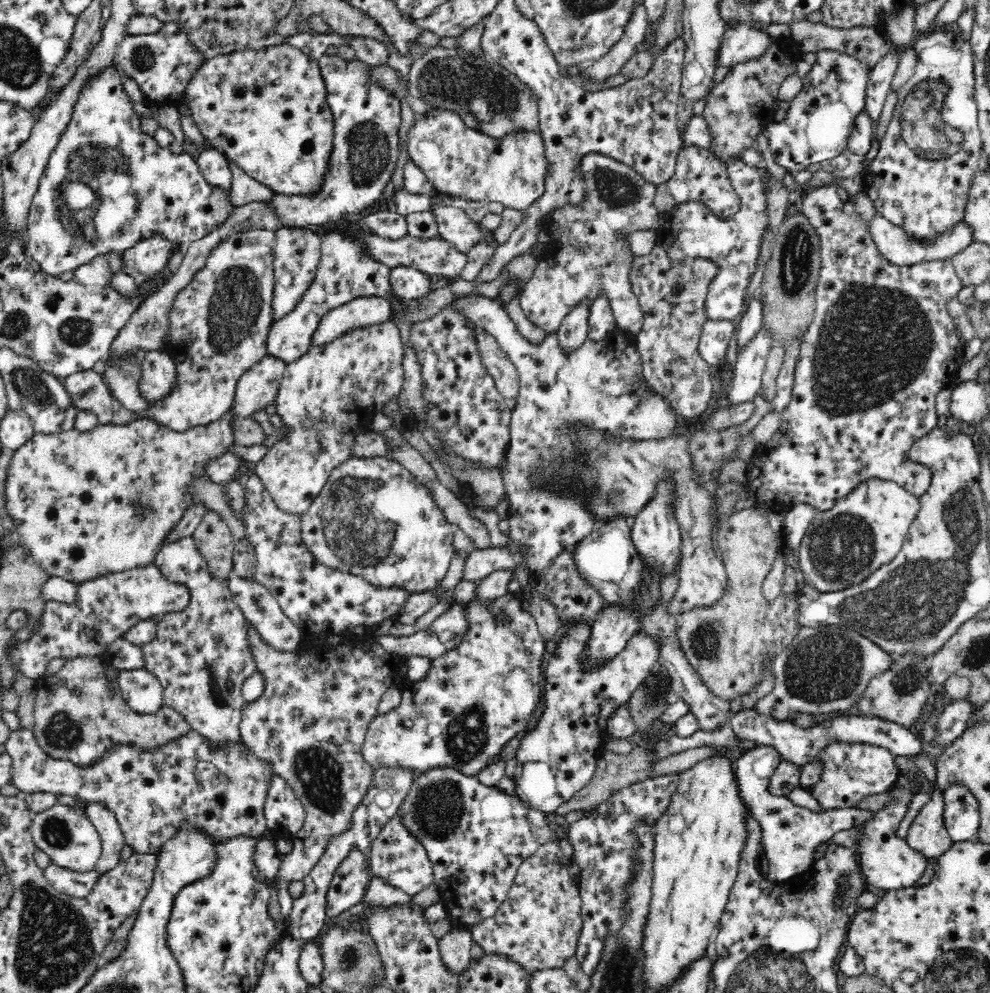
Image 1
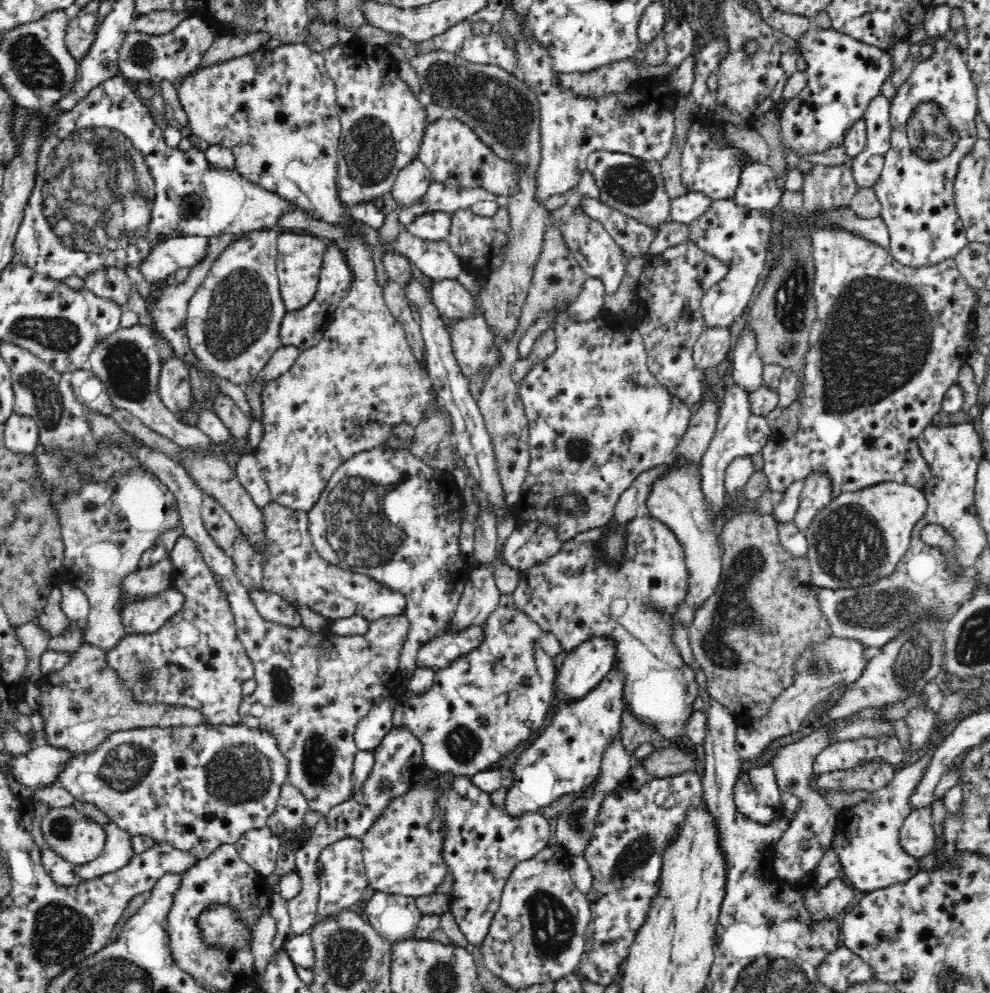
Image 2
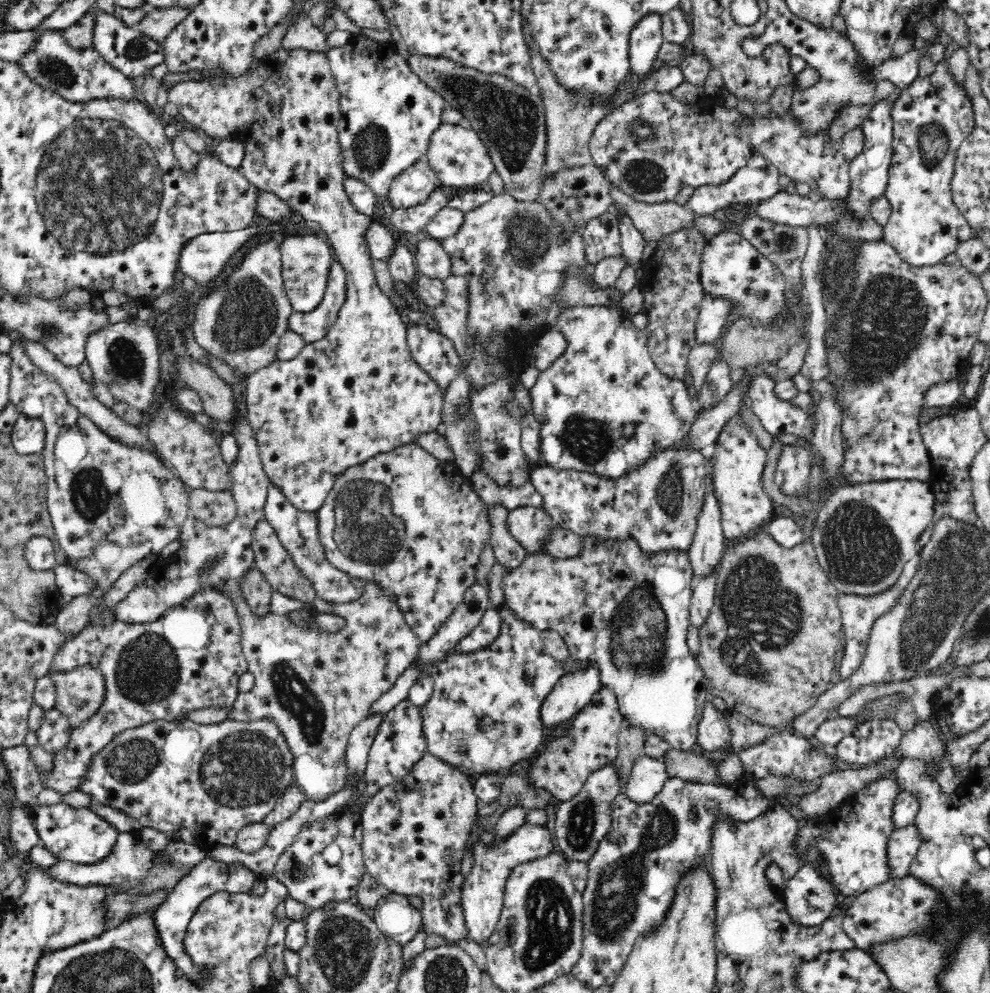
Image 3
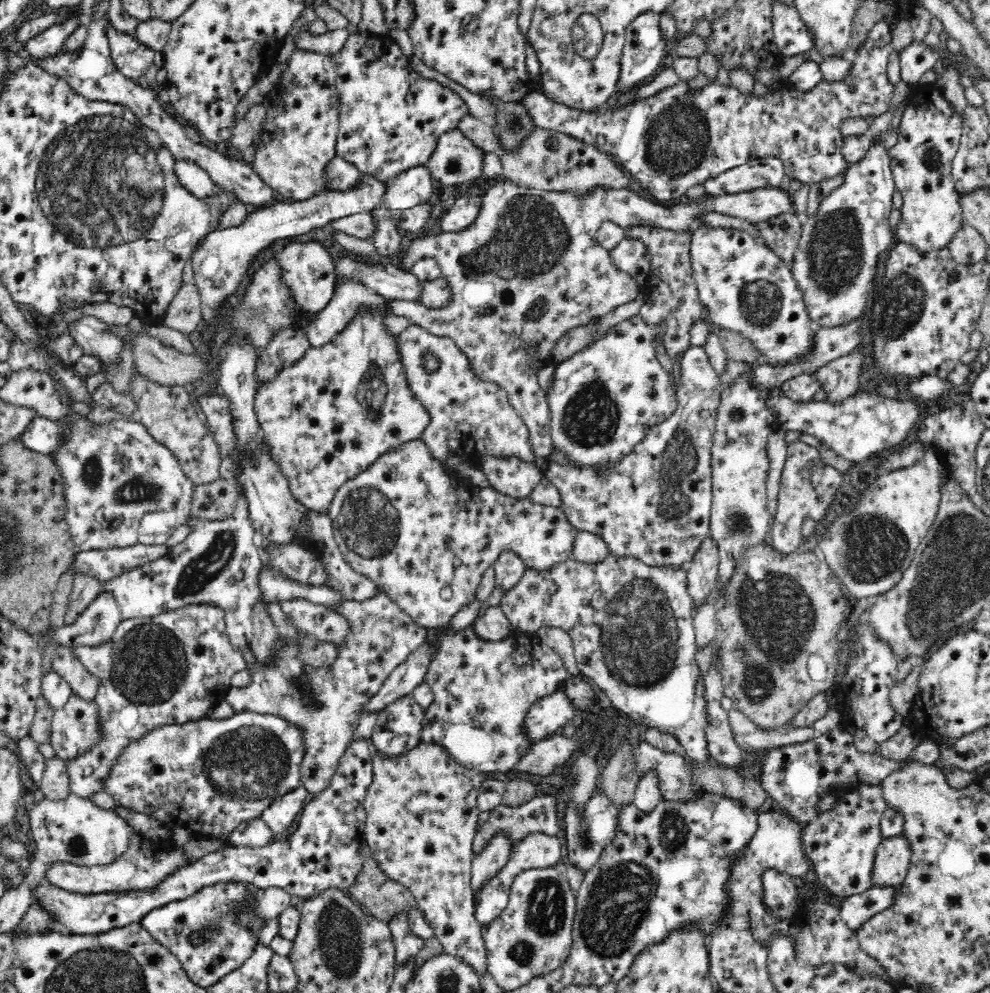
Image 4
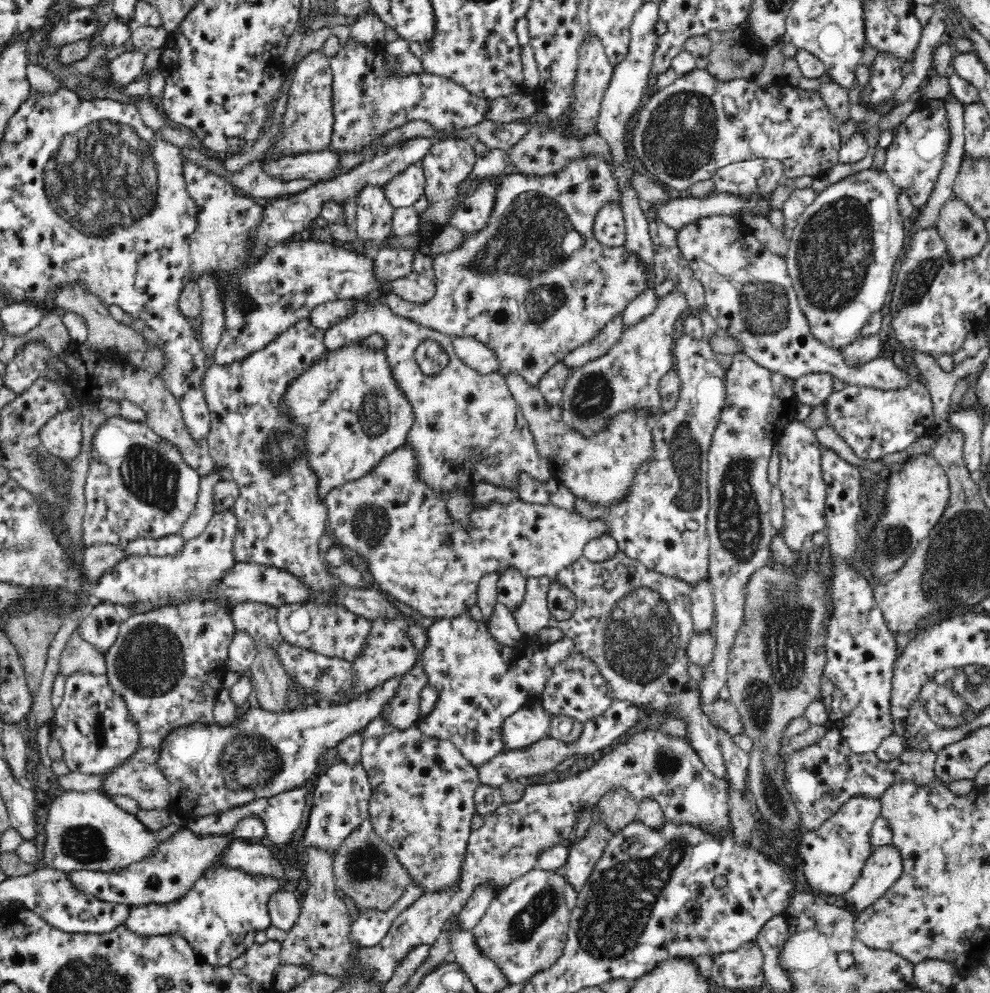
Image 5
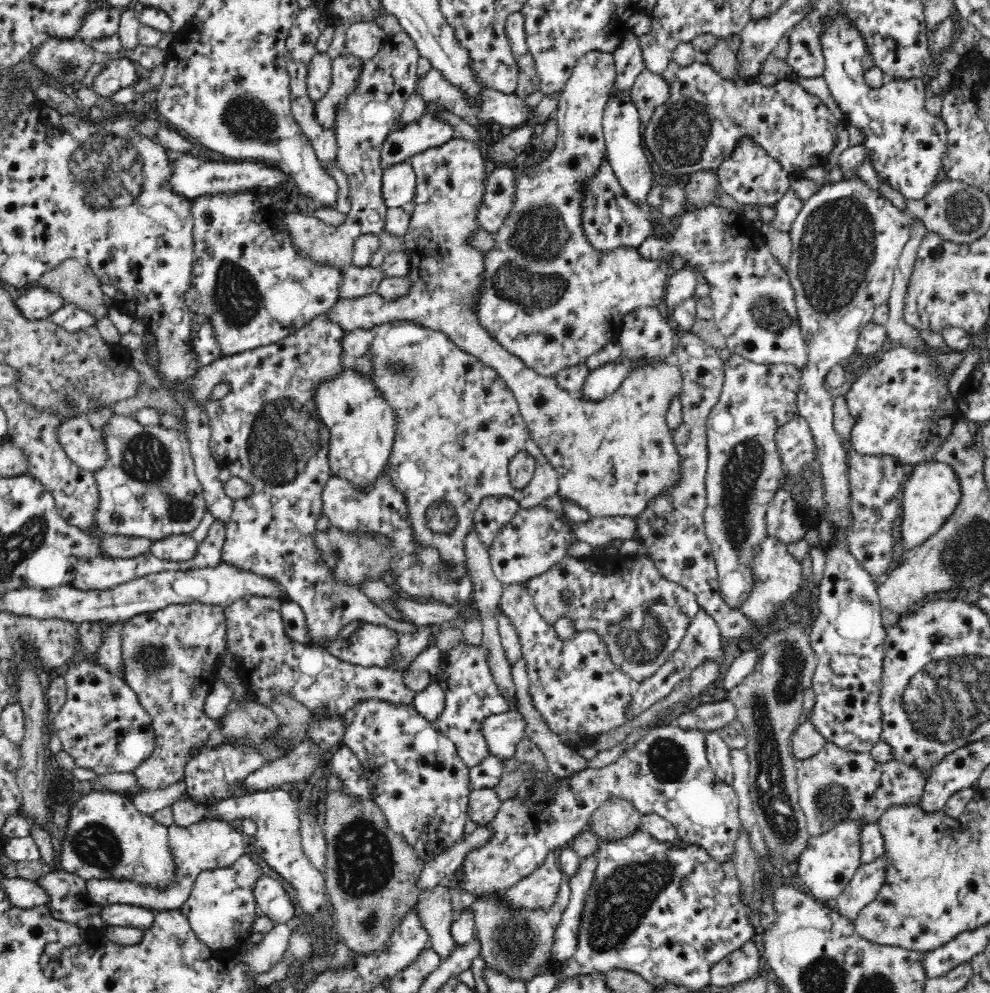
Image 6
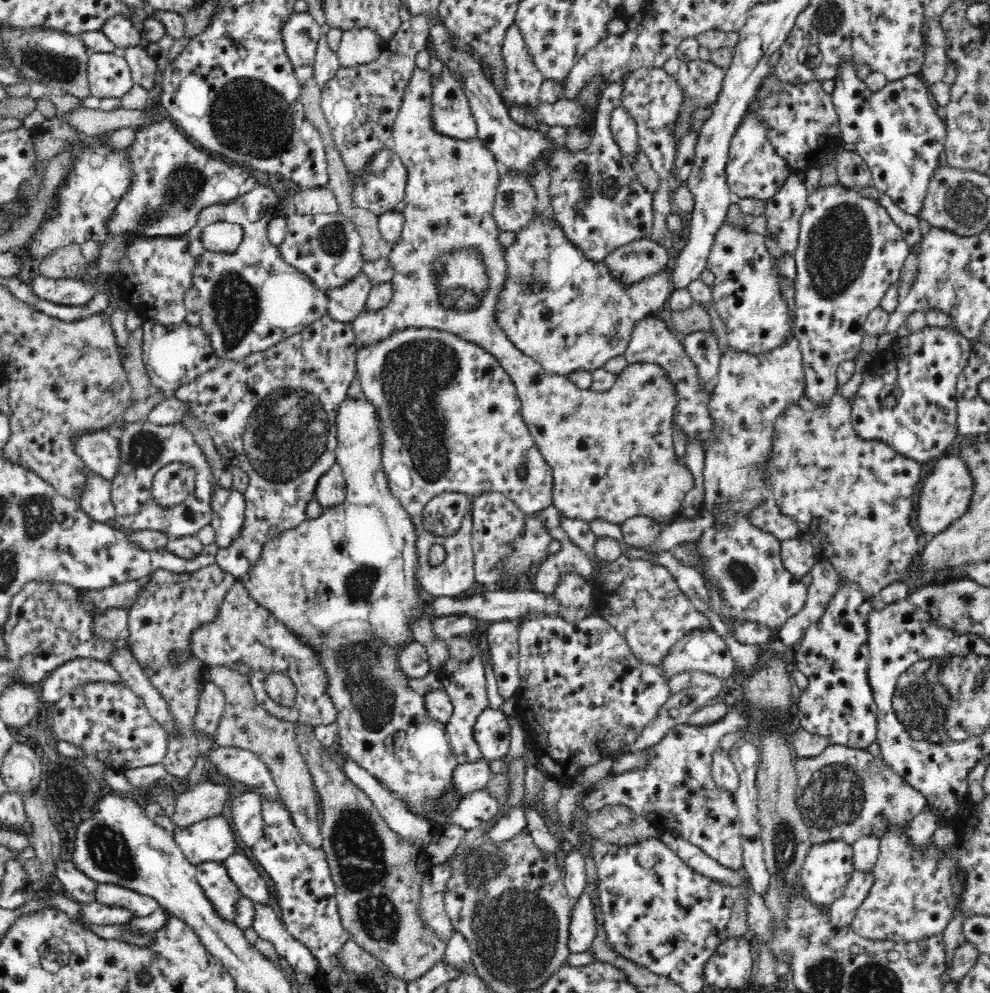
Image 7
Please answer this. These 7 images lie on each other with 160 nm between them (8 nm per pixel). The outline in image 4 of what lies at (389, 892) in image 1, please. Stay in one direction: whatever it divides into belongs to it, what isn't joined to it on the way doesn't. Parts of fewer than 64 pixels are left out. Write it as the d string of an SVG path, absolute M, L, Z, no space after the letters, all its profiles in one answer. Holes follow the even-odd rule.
M406 913L400 914L390 920L390 927L393 943L395 944L395 967L402 969L408 964L410 958L415 959L420 950L424 948L424 940L407 931Z

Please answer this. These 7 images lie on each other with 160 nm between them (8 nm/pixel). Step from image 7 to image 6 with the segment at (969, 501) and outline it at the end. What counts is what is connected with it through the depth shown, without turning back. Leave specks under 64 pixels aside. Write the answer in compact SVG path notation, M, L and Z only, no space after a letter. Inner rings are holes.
M931 461L914 466L906 484L902 501L902 547L908 550L921 545L936 534L946 520L954 514L961 501L962 488L953 466L940 461Z

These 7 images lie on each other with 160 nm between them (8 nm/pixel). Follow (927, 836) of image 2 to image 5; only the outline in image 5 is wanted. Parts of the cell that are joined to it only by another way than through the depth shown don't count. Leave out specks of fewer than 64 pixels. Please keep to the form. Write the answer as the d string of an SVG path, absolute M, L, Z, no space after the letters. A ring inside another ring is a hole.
M892 844L874 848L858 880L842 896L845 908L855 915L874 905L900 878L902 870L902 859Z

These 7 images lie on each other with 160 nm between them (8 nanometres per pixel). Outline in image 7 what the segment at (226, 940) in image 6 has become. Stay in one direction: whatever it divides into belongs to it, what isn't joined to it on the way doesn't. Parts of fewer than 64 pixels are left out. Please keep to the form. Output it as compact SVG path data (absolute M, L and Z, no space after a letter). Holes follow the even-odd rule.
M202 862L196 869L198 882L204 887L207 898L212 900L220 915L233 922L236 904L242 894L228 877L223 862Z

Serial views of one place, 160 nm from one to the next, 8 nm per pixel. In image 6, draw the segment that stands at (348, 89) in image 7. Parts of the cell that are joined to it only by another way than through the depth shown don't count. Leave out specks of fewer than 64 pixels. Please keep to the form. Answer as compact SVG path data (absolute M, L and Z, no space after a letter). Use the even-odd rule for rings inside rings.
M406 32L390 42L386 41L380 52L362 65L353 89L335 106L332 129L337 144L336 160L349 184L351 209L337 225L330 225L316 216L304 216L300 209L286 208L281 213L295 251L315 265L343 272L354 266L354 242L363 234L376 234L382 230L388 209L384 206L381 192L382 148L389 134L396 130L394 126L408 98L415 93L420 57L416 43Z

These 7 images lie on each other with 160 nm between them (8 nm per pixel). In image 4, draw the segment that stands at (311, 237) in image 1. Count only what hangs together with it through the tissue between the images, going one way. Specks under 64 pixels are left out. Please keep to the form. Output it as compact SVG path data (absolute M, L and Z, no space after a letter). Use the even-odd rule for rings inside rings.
M318 241L291 243L282 248L276 258L285 278L286 285L293 290L294 297L302 305L302 310L316 314L333 297L335 292L333 259L327 249Z

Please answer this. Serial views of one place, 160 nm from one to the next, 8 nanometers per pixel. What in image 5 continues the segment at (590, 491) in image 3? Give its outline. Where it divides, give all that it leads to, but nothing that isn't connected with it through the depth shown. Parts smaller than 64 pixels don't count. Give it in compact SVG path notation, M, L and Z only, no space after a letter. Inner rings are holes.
M683 333L674 344L673 356L674 359L676 358L676 375L682 383L676 408L656 418L653 426L654 460L642 466L638 472L633 494L625 502L609 509L600 509L598 506L594 508L585 501L577 499L576 509L578 513L589 519L603 518L609 522L610 535L618 541L619 552L639 560L648 569L659 572L664 577L682 580L692 587L698 586L698 582L709 580L710 551L705 529L709 512L707 454L722 408L725 406L726 382L724 368L720 365L706 337L697 339ZM688 520L696 520L698 528L688 530L686 526Z

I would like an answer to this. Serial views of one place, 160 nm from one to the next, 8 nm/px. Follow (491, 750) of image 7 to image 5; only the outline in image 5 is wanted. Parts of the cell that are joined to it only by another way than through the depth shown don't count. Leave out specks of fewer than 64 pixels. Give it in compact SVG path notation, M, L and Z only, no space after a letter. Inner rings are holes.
M538 700L535 703L531 703L531 706L526 706L523 709L518 710L514 714L511 714L507 719L502 721L499 726L499 735L505 751L520 750L531 744L548 737L548 730L550 730L550 720L552 716L547 714L541 707Z

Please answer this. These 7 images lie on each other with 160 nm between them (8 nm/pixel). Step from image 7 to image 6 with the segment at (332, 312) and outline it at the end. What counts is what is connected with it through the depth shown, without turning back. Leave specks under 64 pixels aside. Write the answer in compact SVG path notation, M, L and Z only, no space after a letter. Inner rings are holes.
M369 264L363 267L349 266L342 272L339 282L339 300L356 300L375 297L384 273L379 267L372 267Z

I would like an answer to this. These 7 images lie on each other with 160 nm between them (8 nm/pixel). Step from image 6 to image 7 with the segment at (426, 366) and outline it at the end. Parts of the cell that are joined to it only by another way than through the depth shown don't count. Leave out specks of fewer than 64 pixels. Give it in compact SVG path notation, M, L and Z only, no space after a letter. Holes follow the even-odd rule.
M409 328L402 330L401 333L392 333L385 341L377 345L364 347L359 345L357 349L357 372L360 386L362 387L363 400L368 402L375 408L375 414L378 415L379 434L381 439L381 463L385 470L386 476L392 493L400 500L404 509L410 515L410 519L414 521L417 530L417 545L418 545L418 581L421 582L422 590L428 592L434 597L452 598L466 592L468 588L476 586L475 570L473 559L473 520L470 513L463 516L458 528L452 534L437 535L433 530L428 530L425 527L424 516L426 504L434 498L440 497L445 493L460 493L468 494L469 498L474 495L482 494L483 491L500 492L509 500L512 500L516 505L527 514L534 514L536 511L541 511L543 508L552 505L552 488L553 474L551 473L550 465L547 464L542 453L537 449L534 439L525 424L522 415L522 403L517 394L516 386L512 383L511 377L504 371L504 367L496 359L490 350L479 346L477 343L469 342L469 339L463 339L457 334L445 330L433 328ZM434 544L440 544L445 550L445 559L436 566L430 564L430 548Z

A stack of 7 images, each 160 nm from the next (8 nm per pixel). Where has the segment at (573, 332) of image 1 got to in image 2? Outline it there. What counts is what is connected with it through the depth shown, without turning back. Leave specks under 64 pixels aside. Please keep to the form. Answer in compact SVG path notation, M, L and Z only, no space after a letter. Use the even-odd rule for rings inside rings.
M587 277L578 300L572 306L568 306L567 310L577 319L591 319L603 310L605 293L602 278Z

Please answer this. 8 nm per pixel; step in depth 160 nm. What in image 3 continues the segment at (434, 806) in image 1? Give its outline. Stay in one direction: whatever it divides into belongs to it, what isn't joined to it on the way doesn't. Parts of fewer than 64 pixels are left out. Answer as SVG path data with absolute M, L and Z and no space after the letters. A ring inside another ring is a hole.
M480 819L475 826L469 850L474 861L473 868L462 886L462 907L466 917L466 925L470 929L470 938L477 943L484 942L494 932L504 909L506 882L510 874L513 874L514 868L540 858L546 858L554 853L552 834L546 827L523 825L515 830L513 836L491 848L492 830L489 830L488 833L480 833L479 822ZM474 840L479 840L476 847L474 847Z

